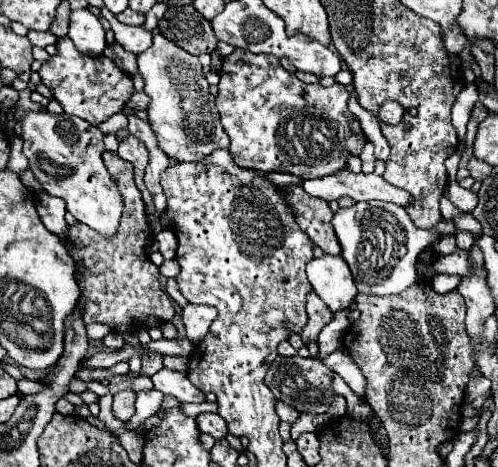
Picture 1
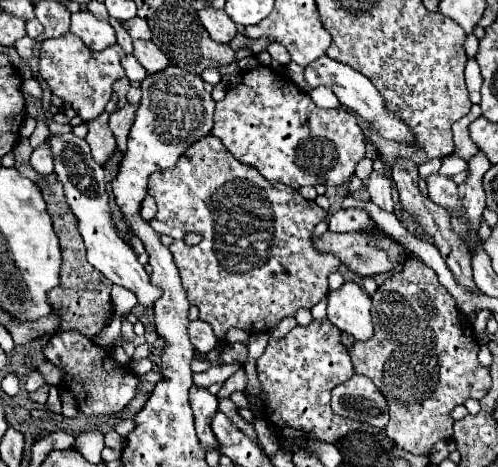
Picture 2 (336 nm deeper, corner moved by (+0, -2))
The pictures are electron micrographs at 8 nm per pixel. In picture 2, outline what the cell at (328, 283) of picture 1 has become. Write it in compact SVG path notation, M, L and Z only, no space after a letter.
M345 282L337 290L327 292L327 318L355 340L373 336L371 324L371 298L355 282Z

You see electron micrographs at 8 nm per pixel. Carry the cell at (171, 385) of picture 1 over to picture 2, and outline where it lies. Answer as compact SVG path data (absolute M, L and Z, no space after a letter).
M191 386L189 388L189 402L195 414L195 428L197 428L197 436L203 444L205 450L209 448L217 448L217 438L211 432L211 418L217 414L217 398L201 386Z

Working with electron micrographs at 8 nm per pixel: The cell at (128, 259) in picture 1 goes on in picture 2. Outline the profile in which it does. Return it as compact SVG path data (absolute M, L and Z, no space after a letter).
M103 112L99 118L87 122L89 126L89 132L85 136L85 140L89 142L91 146L91 152L93 152L93 160L97 160L97 164L105 166L111 156L115 154L117 146L115 146L115 138L107 126L107 120L109 120L109 114Z

